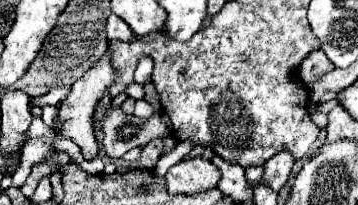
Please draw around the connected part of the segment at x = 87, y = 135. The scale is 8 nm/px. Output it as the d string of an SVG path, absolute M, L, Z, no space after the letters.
M107 54L81 78L77 80L67 98L61 102L61 106L57 108L57 122L59 126L55 128L57 134L73 140L85 154L85 158L95 158L97 152L99 152L99 144L95 140L95 134L93 134L93 110L97 106L97 102L101 100L101 96L107 92L107 88L111 86L111 80L115 80L115 72L111 72L111 60L107 60Z

